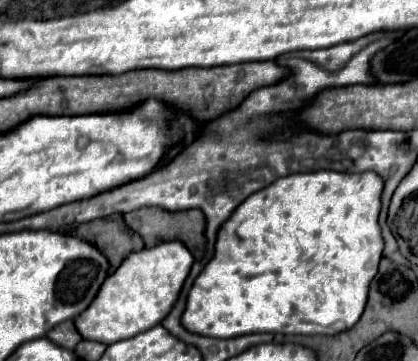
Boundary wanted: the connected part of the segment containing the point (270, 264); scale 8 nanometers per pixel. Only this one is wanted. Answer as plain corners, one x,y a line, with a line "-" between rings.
333,170
299,172
275,180
261,192
241,202
221,226
215,256
195,278
185,312
183,328
211,338
233,338
255,332
281,334
339,334
357,324
367,304
367,292
383,252
379,228
381,178
375,172
345,174

